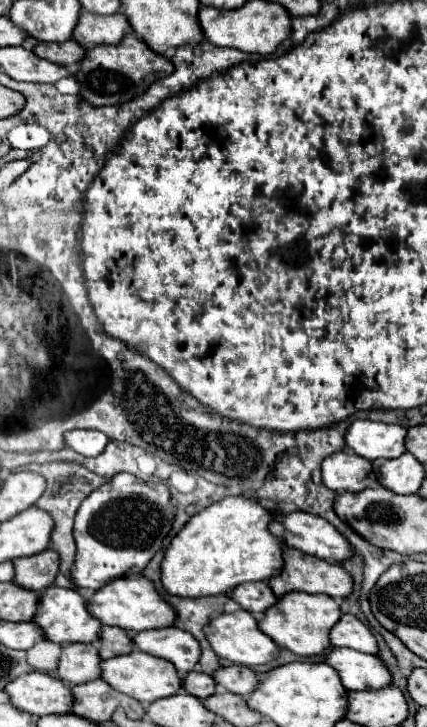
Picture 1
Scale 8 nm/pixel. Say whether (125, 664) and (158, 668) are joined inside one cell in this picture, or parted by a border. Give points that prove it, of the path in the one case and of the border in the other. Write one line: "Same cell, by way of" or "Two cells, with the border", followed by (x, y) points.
Same cell, by way of (143, 676)

